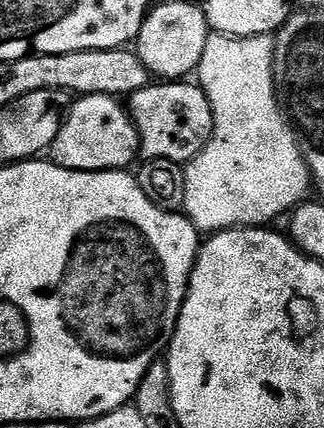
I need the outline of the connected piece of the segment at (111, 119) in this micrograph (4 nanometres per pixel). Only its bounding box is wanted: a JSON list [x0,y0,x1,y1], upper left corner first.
[49,94,140,172]

